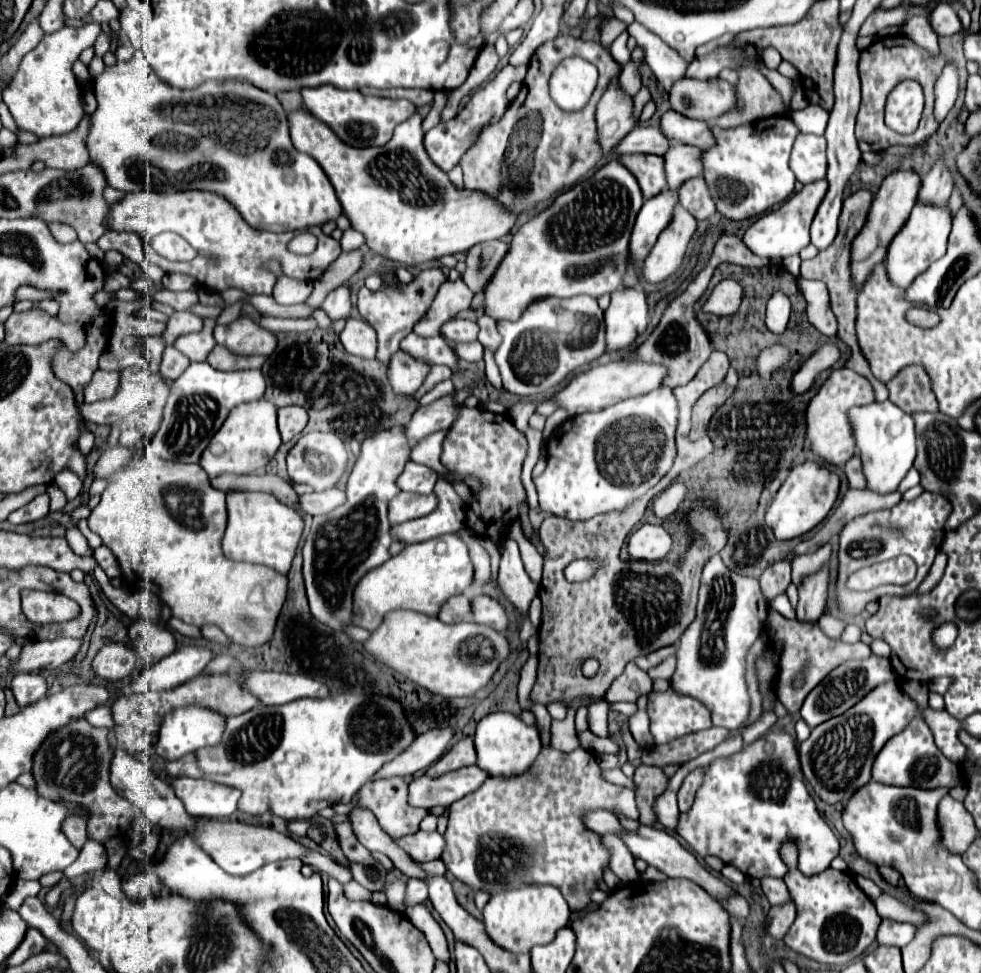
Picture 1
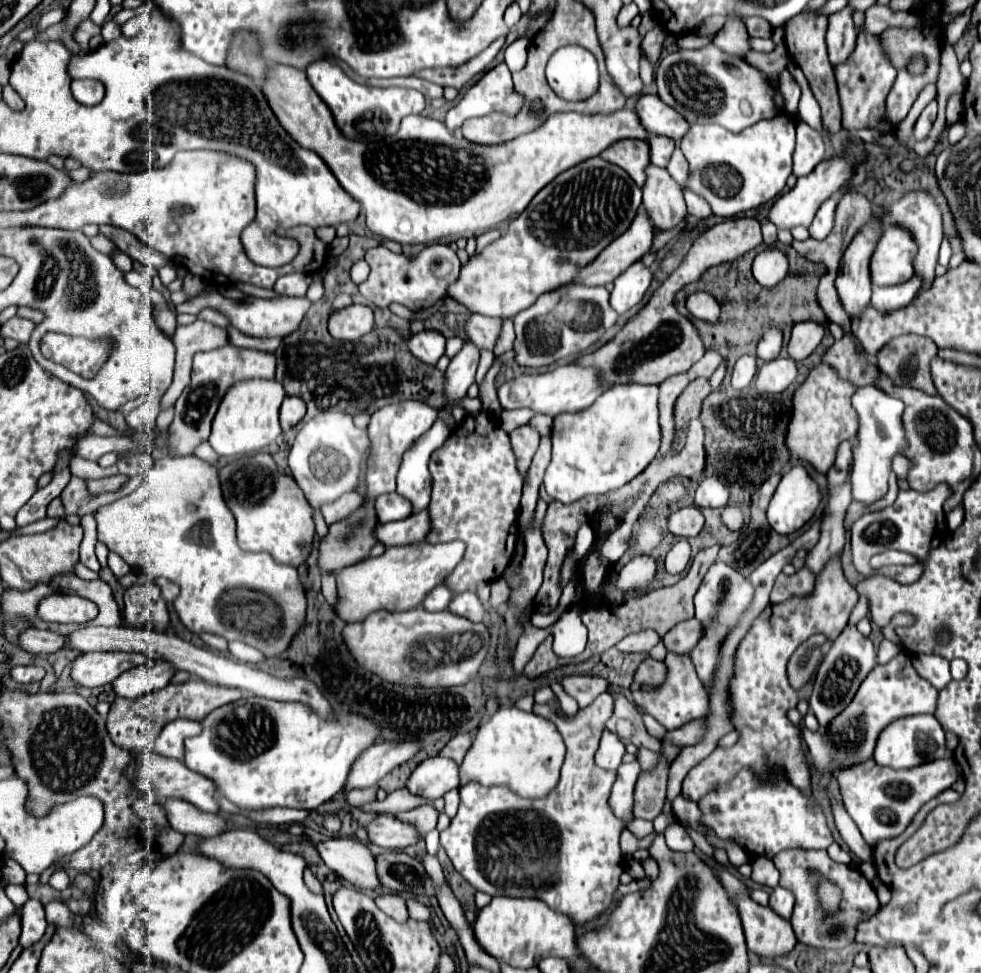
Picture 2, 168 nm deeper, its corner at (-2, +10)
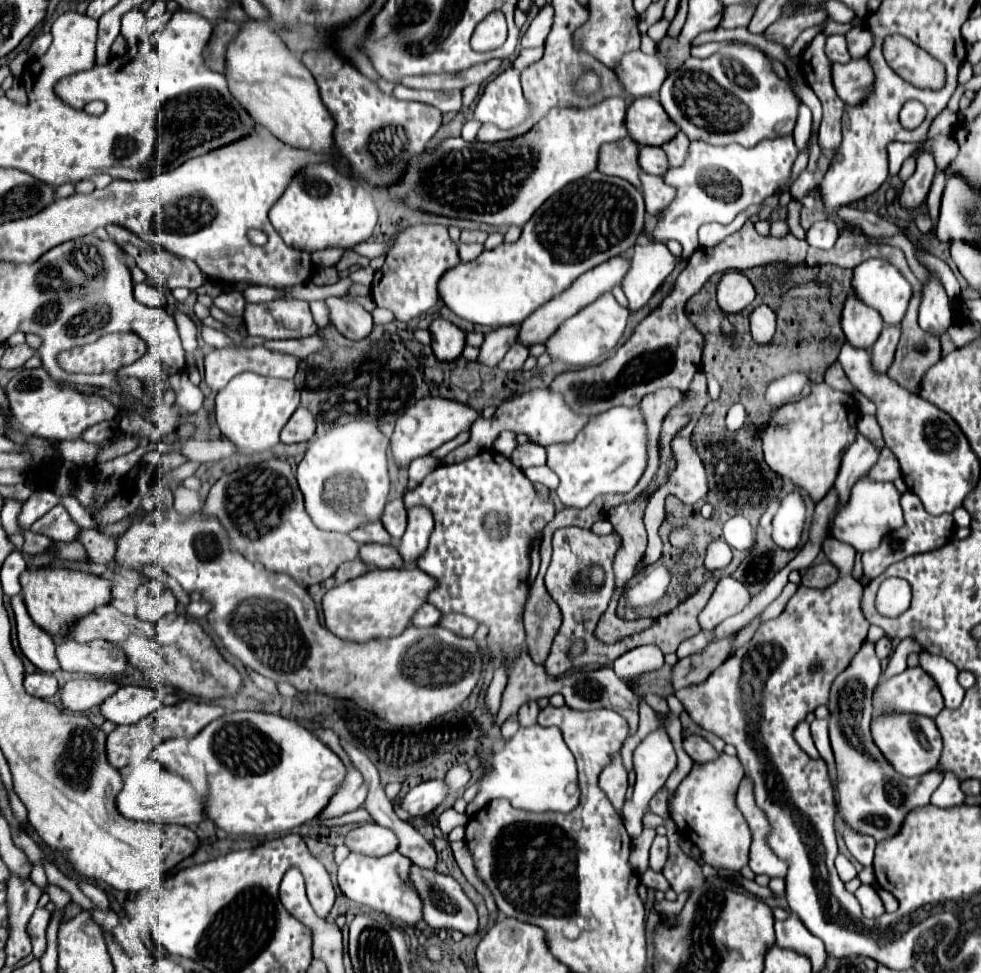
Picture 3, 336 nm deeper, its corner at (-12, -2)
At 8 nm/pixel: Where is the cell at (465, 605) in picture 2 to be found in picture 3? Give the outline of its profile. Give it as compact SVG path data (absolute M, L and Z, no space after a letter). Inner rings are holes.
M442 615L438 621L438 627L444 627L448 631L452 631L458 637L472 637L476 631L476 623L464 615Z

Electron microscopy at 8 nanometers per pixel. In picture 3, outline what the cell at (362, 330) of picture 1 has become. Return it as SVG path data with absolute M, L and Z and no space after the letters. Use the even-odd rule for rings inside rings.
M328 297L326 301L330 323L348 339L364 339L372 331L372 315L354 301Z

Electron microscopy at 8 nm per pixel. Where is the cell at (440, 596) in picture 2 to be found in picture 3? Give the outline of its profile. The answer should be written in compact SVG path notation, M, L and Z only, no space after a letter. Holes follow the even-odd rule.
M426 603L412 615L410 625L414 625L414 627L434 627L438 621L440 621L440 611L436 611L436 607Z

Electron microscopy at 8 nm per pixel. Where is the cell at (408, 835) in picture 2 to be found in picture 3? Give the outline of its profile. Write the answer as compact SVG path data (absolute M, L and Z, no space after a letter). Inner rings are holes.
M366 823L362 827L352 829L346 835L344 845L352 853L382 857L382 855L388 855L388 853L398 849L398 839L390 829L386 829L386 827L378 825L378 823Z

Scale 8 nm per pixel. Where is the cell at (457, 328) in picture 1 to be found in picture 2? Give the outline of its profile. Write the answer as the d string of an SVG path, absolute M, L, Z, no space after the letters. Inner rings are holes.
M470 315L470 319L464 325L464 331L468 339L478 347L478 349L492 349L498 333L502 327L502 319L490 319L484 315Z

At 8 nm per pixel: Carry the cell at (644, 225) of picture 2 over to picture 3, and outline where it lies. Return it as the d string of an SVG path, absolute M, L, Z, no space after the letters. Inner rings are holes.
M614 257L602 265L598 265L596 269L580 275L580 279L576 279L572 283L572 287L568 287L568 291L556 295L556 299L548 301L544 307L540 307L538 311L534 311L524 323L522 323L522 329L520 329L520 335L518 335L518 343L524 345L524 347L532 347L536 343L546 343L546 339L560 327L560 323L572 315L576 315L576 311L580 311L582 307L586 307L592 299L596 299L600 293L604 291L612 291L614 285L620 285L622 283L622 277L626 275L630 267L630 261L628 259L622 259L622 257Z

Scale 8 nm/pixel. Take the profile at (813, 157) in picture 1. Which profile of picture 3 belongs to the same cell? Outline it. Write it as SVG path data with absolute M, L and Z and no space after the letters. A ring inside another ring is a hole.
M802 171L800 177L792 183L790 195L792 195L792 199L800 199L800 197L810 195L812 189L814 189L814 177L808 171Z

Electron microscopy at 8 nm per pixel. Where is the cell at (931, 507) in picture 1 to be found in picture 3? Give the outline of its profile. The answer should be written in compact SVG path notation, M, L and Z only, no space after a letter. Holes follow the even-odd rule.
M906 491L902 493L900 497L900 503L902 503L902 509L904 509L904 515L906 515L906 525L888 533L884 539L882 539L882 545L876 549L876 551L866 551L862 555L862 563L864 563L864 573L870 577L870 579L876 579L880 573L884 573L892 563L896 561L902 561L910 555L916 555L916 553L926 553L926 551L934 551L938 547L942 547L944 543L948 543L952 539L952 529L954 529L954 519L950 513L944 513L944 515L930 515L926 513L926 509L922 507L922 501L912 493L912 491Z

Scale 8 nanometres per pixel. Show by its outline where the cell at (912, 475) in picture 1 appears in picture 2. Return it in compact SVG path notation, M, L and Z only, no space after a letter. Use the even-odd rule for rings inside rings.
M898 455L898 459L894 459L894 463L892 463L892 471L896 473L898 479L908 479L908 473L912 467L914 467L914 463L910 459L906 459L904 455Z

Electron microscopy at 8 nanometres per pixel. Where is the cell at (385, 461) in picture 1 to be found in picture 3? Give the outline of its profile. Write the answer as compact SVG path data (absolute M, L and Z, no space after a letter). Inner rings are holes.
M426 397L426 399L416 401L396 421L394 435L390 437L390 447L392 447L394 461L398 465L408 465L412 459L432 453L440 445L452 441L456 435L460 435L464 431L470 431L472 423L478 417L480 417L478 411L474 411L472 407L468 407L464 403L458 403L458 401L450 401L450 399L442 399L442 397Z

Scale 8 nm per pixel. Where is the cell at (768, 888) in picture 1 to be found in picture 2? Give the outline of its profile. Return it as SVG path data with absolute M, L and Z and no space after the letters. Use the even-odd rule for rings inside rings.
M774 887L772 895L770 895L770 907L774 911L778 911L778 915L790 919L792 915L792 907L794 907L794 893L786 887Z

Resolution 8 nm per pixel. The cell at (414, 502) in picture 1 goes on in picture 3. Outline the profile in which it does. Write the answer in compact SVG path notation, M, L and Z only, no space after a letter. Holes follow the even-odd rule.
M394 499L386 505L384 515L382 515L382 525L394 539L400 539L404 535L404 531L406 531L406 509L404 509L402 499Z

